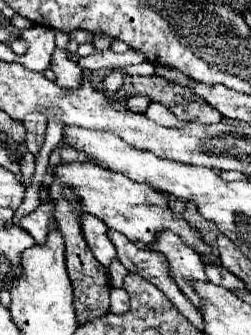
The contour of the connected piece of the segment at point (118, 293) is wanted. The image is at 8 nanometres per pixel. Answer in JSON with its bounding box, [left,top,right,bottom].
[110,288,130,314]

